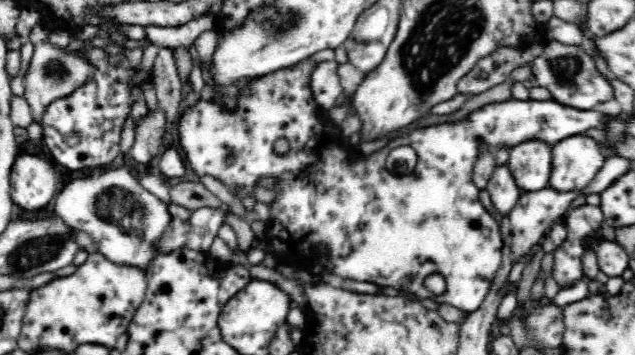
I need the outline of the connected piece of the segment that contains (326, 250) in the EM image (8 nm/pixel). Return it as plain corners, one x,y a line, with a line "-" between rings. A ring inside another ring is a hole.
309,57
296,62
293,66
280,68
273,72
268,72
263,76
254,77
247,86
241,87
241,89
238,90
236,96
237,106
235,106
233,110
222,106
222,104
218,104
213,98
210,100
199,99
195,104
190,106
183,105
181,116
179,116
179,120
175,125
177,125
177,134
179,135
179,142
181,148
183,148
183,153
185,153
184,158
186,163
189,164
195,175
200,178
206,175
215,178
215,180
219,180
219,182
227,188
229,194
232,194
241,201
245,200
247,196
254,196
253,192
255,192
255,188
259,188
261,180
265,180
265,178
272,178
274,180
274,185
271,190
275,192
275,197
268,203
269,217
266,220
267,230
265,230
263,240
270,246
270,252
277,257
278,263
293,268
302,267
308,269
314,264
314,266
320,266
327,274
338,276
339,278
343,278
343,280
377,283
380,287
389,286
391,288
398,288
414,293
423,299
429,298
429,300
437,301
440,304
451,304
469,313
477,310
481,306
486,294
490,291
491,281
495,273
499,270
503,258
504,243
500,237
499,225
481,206
478,200
480,190
472,181
476,161
479,161
479,158
484,154
484,152
482,152
483,148
489,150
489,153
495,154
499,153
501,148
509,148
510,150
513,146
517,146
517,144
521,144
521,142
527,142
527,140
540,140
545,144
554,145
556,142
565,138
574,135
583,135
589,128
602,128
603,124
605,124
605,120
607,120
607,114
603,112
578,110
577,108
564,106
563,104
559,105
552,100
538,102
537,100
528,99
523,102
523,100
515,100
512,98
505,100
505,102
487,104
469,113
463,120
443,122
443,124
433,124
425,128
412,130
406,135
389,141
385,146
375,150
375,152
371,152
371,154
363,154
358,153
349,142
347,143
347,141
344,140
345,136
342,134
342,130
339,126
331,124
328,117
323,116
326,110
317,107
310,85
311,74
313,74
315,68
317,68
317,63
-
278,140
286,140
289,143
289,150
287,150
285,154
277,154
277,152
274,151
273,145
-
398,146
411,146
417,153
417,165
410,175
392,175
386,170
386,159
393,148
397,148
-
432,272
438,272
445,276
447,288
444,293
440,295
431,293
431,291
425,287
425,278

